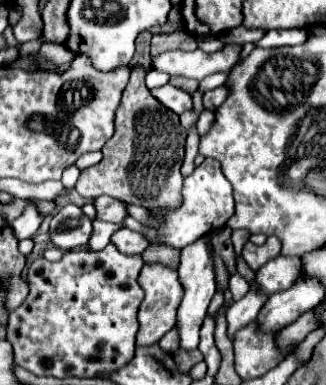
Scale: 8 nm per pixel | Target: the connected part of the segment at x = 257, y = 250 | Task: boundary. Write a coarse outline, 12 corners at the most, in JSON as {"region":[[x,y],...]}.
{"region":[[268,237],[264,245],[244,243],[242,257],[252,271],[278,257],[278,237]]}

